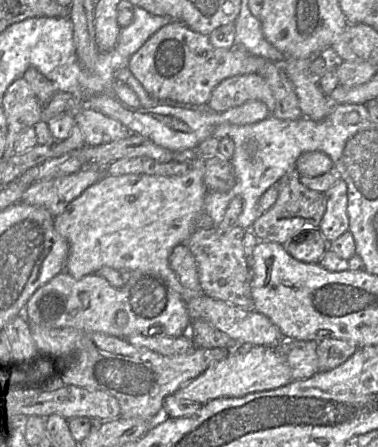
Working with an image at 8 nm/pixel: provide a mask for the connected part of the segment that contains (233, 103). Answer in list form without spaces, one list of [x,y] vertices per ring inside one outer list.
[[[243,74],[220,82],[212,90],[206,107],[216,113],[223,113],[253,100],[263,102],[270,115],[275,109],[275,99],[266,81],[258,74]]]

